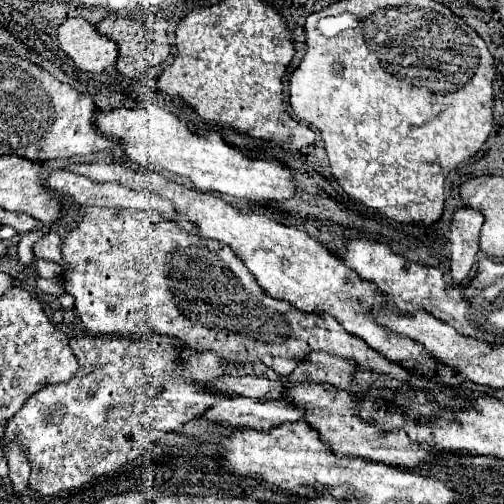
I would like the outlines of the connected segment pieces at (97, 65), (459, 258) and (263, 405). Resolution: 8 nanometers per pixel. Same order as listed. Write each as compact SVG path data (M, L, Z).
M68 18L58 26L58 46L82 72L104 72L118 58L116 42L98 34L84 18Z
M458 210L450 226L450 276L452 284L458 286L472 270L480 252L480 230L484 216L478 210Z
M224 398L218 406L204 412L208 422L220 422L230 426L270 430L270 426L302 420L302 410L294 408L288 400L252 400L252 398Z

